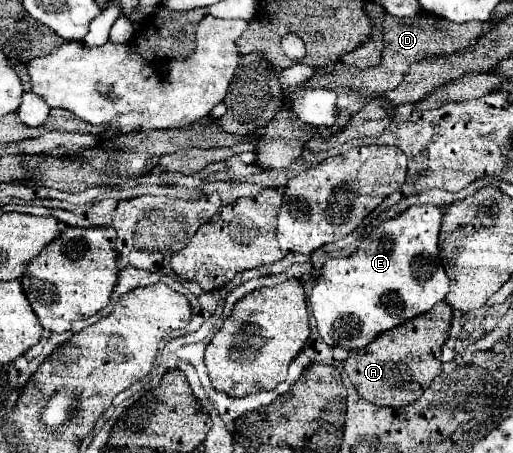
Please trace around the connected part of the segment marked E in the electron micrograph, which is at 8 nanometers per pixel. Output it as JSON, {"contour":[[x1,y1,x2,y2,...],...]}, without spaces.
{"contour":[[435,205,409,207,395,219,383,221,349,257,331,257,317,277,309,303,317,321,317,331,329,347,345,347,349,351,367,347,381,333,427,313,435,303,443,301,449,291,449,279,439,261,437,235,441,225,441,209]]}

